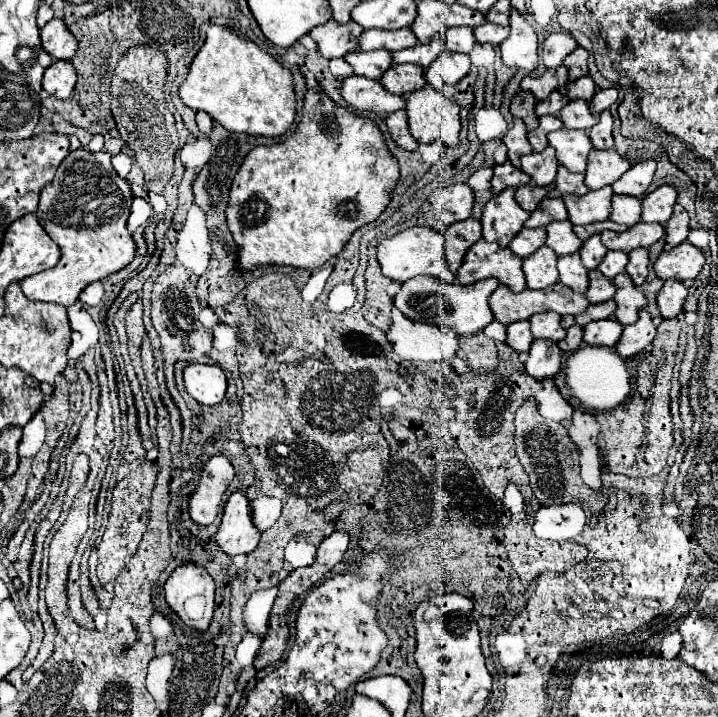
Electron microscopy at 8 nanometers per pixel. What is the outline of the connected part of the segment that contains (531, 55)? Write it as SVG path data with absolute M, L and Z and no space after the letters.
M510 12L510 36L500 44L502 62L514 70L534 72L538 66L538 38L520 12Z

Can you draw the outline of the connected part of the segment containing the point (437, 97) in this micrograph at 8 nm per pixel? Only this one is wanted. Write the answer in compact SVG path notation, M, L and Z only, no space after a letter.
M424 86L406 98L406 112L410 134L420 144L441 140L444 146L458 146L460 134L460 106L446 98L434 86Z

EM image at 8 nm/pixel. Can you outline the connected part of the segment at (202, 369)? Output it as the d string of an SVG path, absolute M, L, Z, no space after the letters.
M190 364L184 370L188 394L204 406L216 406L226 396L226 374L216 364Z

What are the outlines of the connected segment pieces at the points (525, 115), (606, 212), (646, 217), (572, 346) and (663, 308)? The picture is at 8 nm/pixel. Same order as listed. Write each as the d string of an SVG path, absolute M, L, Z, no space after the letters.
M520 90L520 92L512 98L512 104L510 104L512 116L522 118L528 130L534 130L534 128L538 126L538 116L536 116L536 112L534 112L534 104L536 104L534 94L532 94L532 92L524 92L524 90Z
M612 186L592 190L584 196L566 194L562 200L568 210L568 220L572 224L592 224L592 222L606 220L610 216L612 194L614 194Z
M660 186L642 198L642 220L644 222L658 222L666 224L672 216L672 206L676 202L676 188L674 186Z
M580 326L568 328L568 336L564 338L564 342L566 342L566 346L568 346L570 352L574 352L576 348L580 348L582 340L584 340L584 328L580 328Z
M666 280L662 290L658 292L658 308L662 318L676 318L686 302L688 290L678 280Z

